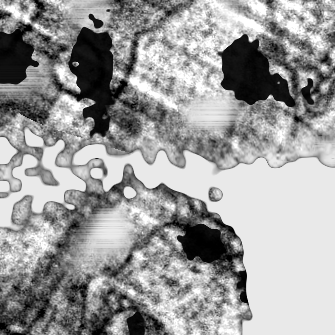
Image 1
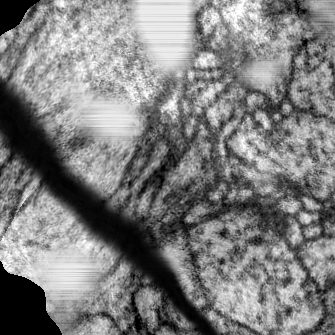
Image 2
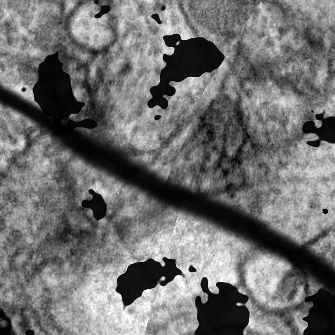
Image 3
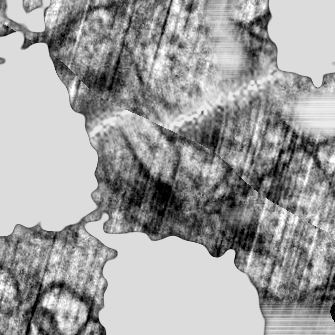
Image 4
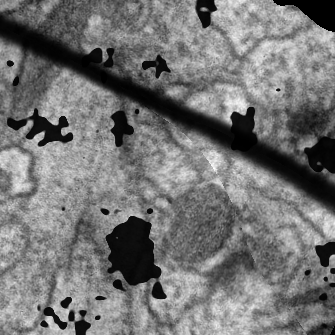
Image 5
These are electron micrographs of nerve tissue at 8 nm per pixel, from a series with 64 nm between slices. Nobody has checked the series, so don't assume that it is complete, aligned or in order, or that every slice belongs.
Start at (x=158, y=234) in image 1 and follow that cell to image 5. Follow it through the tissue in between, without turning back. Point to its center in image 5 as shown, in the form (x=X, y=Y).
(x=303, y=72)

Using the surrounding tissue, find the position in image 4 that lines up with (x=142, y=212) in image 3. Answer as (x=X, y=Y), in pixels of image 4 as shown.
(x=176, y=211)

